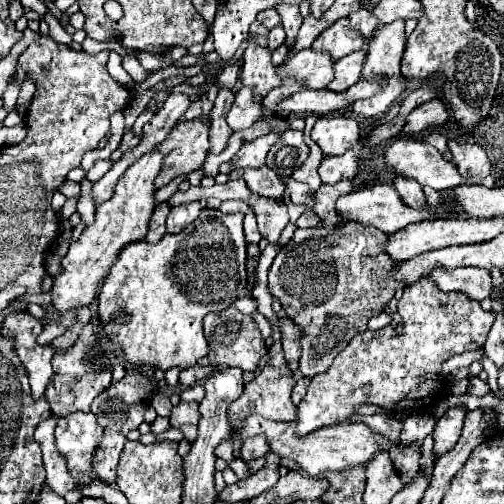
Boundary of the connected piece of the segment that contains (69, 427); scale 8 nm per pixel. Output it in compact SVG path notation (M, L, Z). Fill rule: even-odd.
M74 412L70 416L58 418L54 430L56 450L64 456L68 474L76 480L78 488L82 488L82 476L94 478L92 458L94 448L102 440L102 436L104 430L100 430L96 416L92 412Z

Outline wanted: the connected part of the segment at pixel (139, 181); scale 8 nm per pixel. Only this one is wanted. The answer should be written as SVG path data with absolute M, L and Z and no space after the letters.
M152 148L140 158L136 158L136 162L118 180L114 188L114 196L108 202L98 206L94 224L88 226L74 244L70 244L68 254L62 258L62 274L56 278L54 290L52 290L52 304L58 310L60 320L54 324L48 322L46 318L42 320L44 332L38 338L40 344L50 344L52 338L64 334L64 330L72 326L74 322L72 308L88 306L92 302L92 298L98 294L98 282L108 274L122 246L134 240L144 240L148 232L148 218L152 218L156 208L154 180L160 174L162 164L164 164L164 154L160 154L158 148Z

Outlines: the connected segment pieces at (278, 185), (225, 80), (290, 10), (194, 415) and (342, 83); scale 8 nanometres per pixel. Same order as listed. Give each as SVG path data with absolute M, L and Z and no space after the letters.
M268 166L262 168L252 168L252 170L244 170L244 180L248 184L248 188L264 198L274 198L274 200L282 200L284 194L284 184L282 178Z
M236 60L234 64L226 66L222 70L222 74L218 76L218 86L226 86L226 88L234 88L236 86L236 80L238 80L238 70L240 70L240 60Z
M280 4L280 6L276 6L276 12L278 12L280 18L282 18L282 26L284 26L284 30L286 30L286 44L288 44L288 48L290 48L290 46L294 44L294 38L296 38L296 34L298 34L300 24L302 24L300 10L298 10L298 6L284 6L284 4Z
M180 402L178 406L172 408L170 414L170 426L180 428L184 424L198 424L200 422L200 412L196 402Z
M356 50L344 58L340 58L334 64L334 80L330 82L330 90L332 92L344 92L348 90L352 84L356 84L360 80L360 70L362 70L362 62L364 62L366 52L364 50Z

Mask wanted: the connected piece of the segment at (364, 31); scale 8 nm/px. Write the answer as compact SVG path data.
M360 2L360 8L356 12L352 12L348 18L350 18L350 26L356 28L364 36L364 40L366 40L364 48L368 48L368 40L378 26L376 18L372 18L372 10L368 10L368 6L364 2Z

